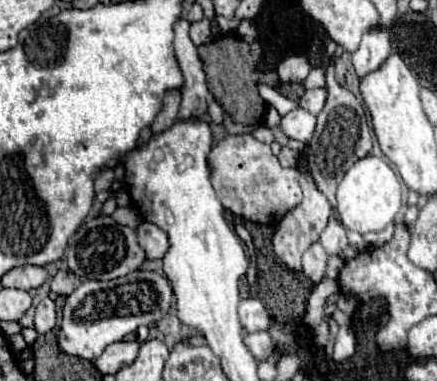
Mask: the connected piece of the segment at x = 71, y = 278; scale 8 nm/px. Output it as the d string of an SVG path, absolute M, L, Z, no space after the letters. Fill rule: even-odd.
M60 270L60 272L52 278L52 292L60 294L60 296L68 296L68 294L74 292L74 288L76 288L78 284L80 284L80 280L78 280L74 274Z

